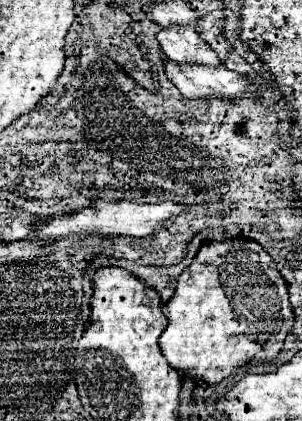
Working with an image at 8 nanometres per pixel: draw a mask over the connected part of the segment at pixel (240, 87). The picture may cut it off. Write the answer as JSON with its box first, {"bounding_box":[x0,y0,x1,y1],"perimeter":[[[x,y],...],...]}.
{"bounding_box":[163,57,249,101],"perimeter":[[[169,57],[163,59],[169,81],[183,97],[207,97],[213,93],[239,101],[249,85],[247,77],[241,77],[225,67],[213,69],[209,65],[177,65],[175,61],[169,61]]]}

